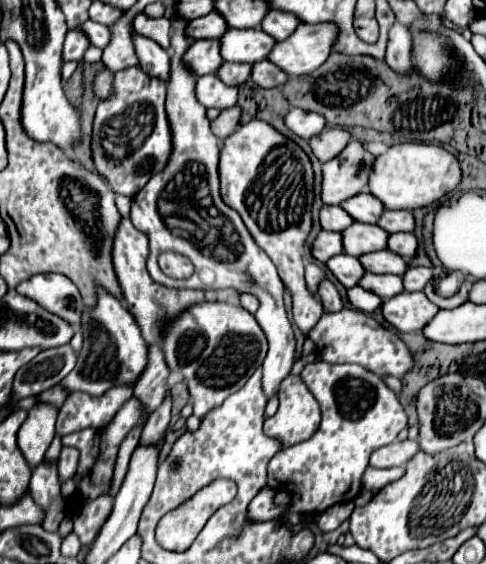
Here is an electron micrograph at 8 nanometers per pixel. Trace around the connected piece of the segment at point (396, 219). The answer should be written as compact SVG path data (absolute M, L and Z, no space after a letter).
M386 209L384 215L380 217L378 225L386 229L388 233L398 233L398 231L414 231L416 221L410 211L390 211Z

